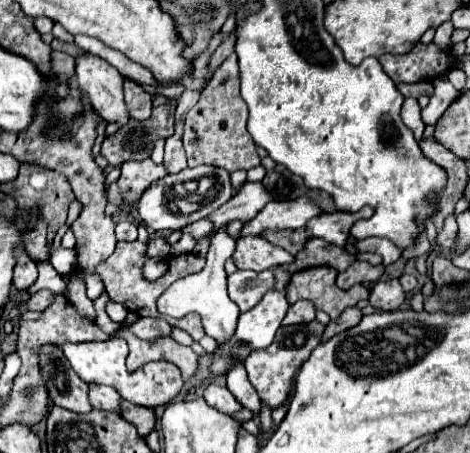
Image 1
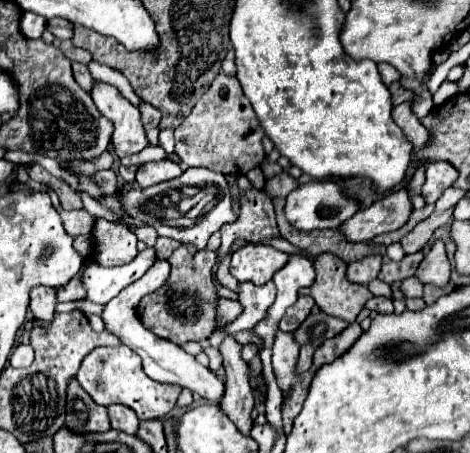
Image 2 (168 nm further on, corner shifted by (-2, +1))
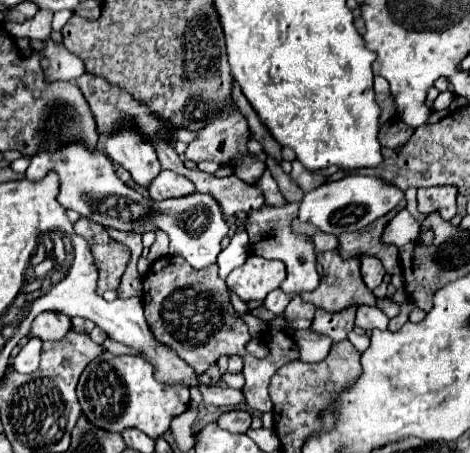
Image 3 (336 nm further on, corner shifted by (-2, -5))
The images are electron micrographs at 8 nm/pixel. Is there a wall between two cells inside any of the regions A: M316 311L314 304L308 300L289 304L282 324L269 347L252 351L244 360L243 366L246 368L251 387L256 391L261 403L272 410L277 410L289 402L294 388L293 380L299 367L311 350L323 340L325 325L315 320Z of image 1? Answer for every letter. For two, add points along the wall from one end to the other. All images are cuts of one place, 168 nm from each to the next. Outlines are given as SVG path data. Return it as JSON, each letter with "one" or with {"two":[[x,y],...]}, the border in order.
{"A":{"two":[[314,320],[307,323],[281,326]]}}

